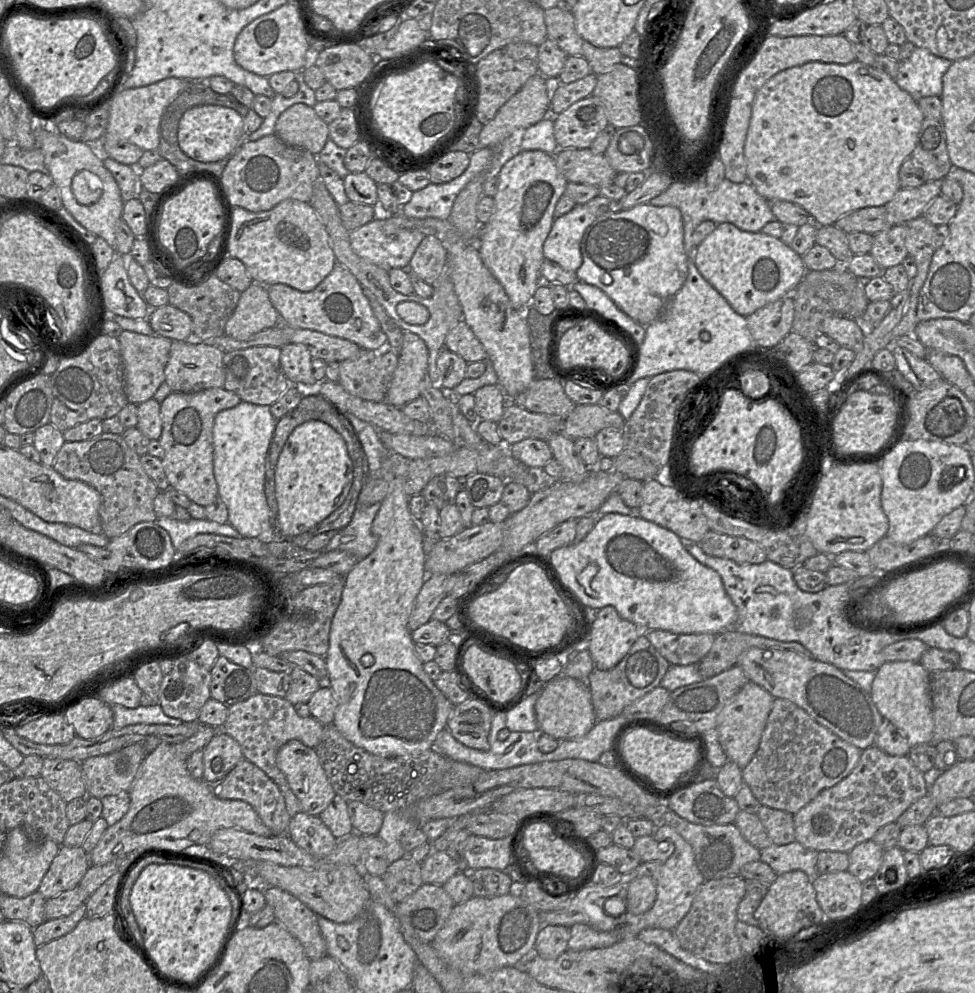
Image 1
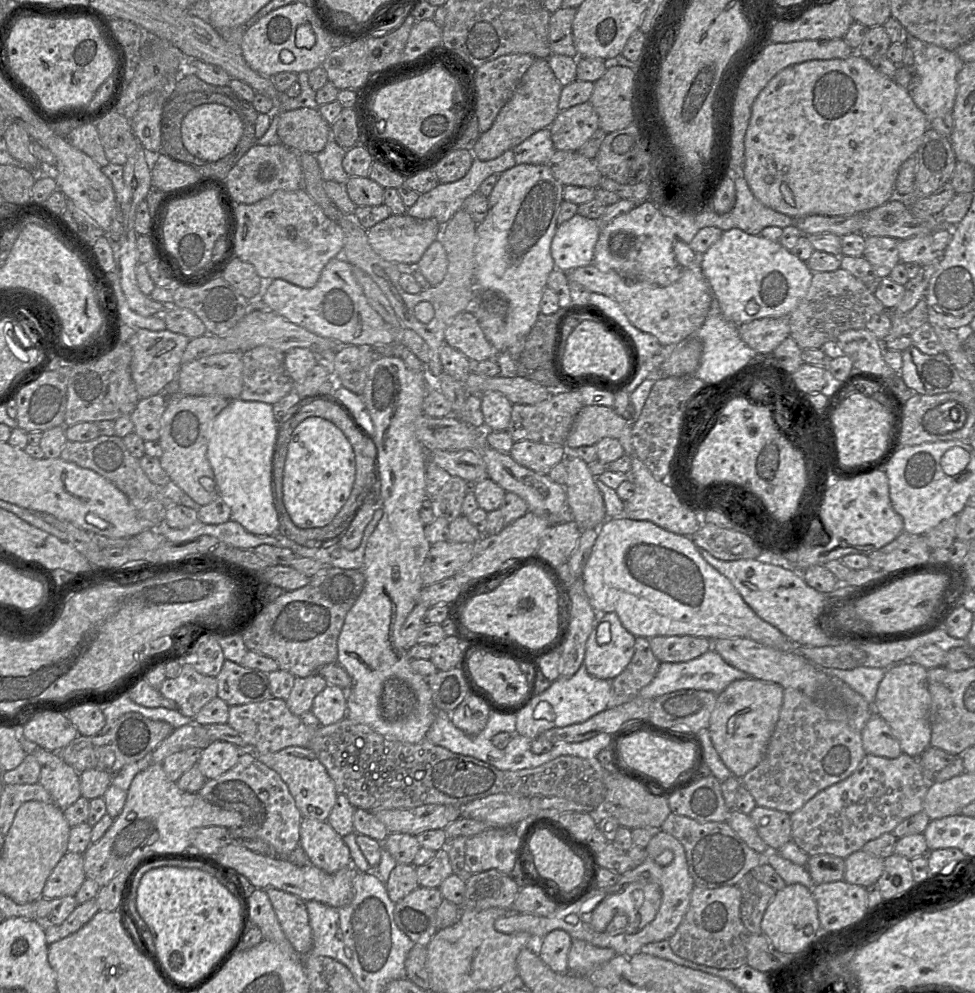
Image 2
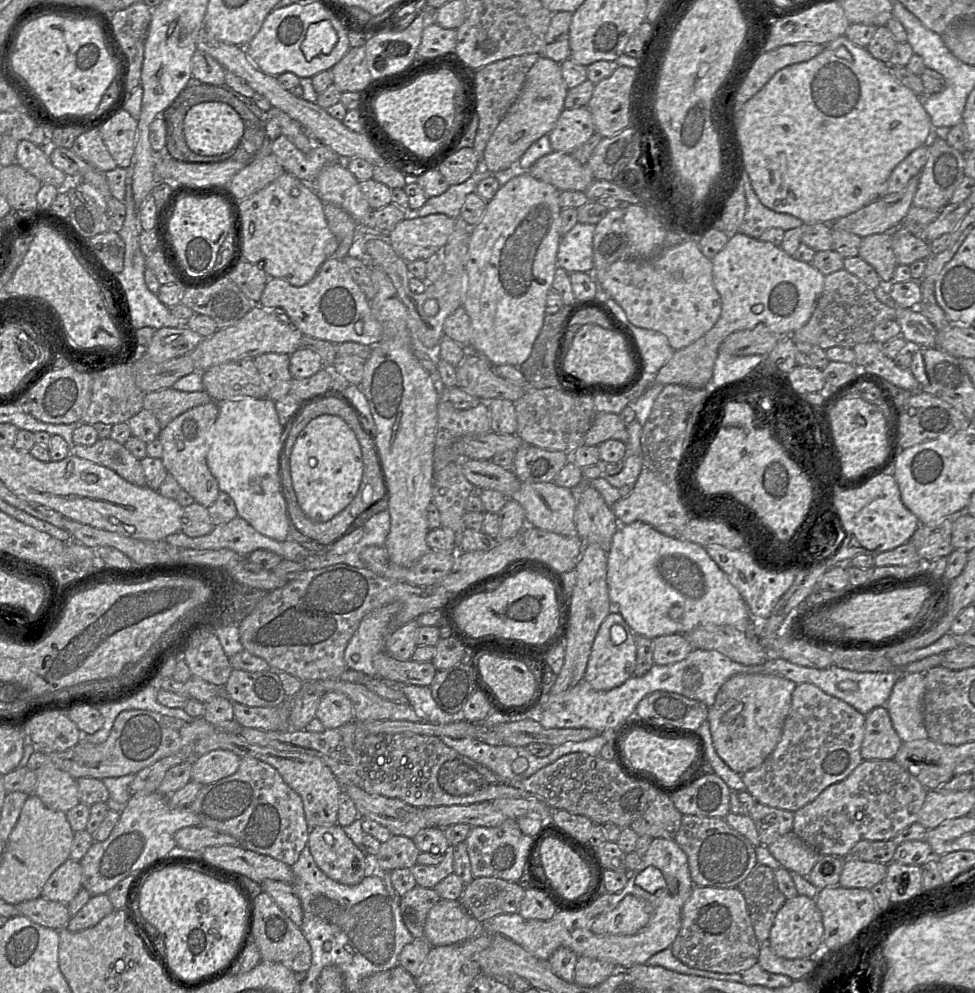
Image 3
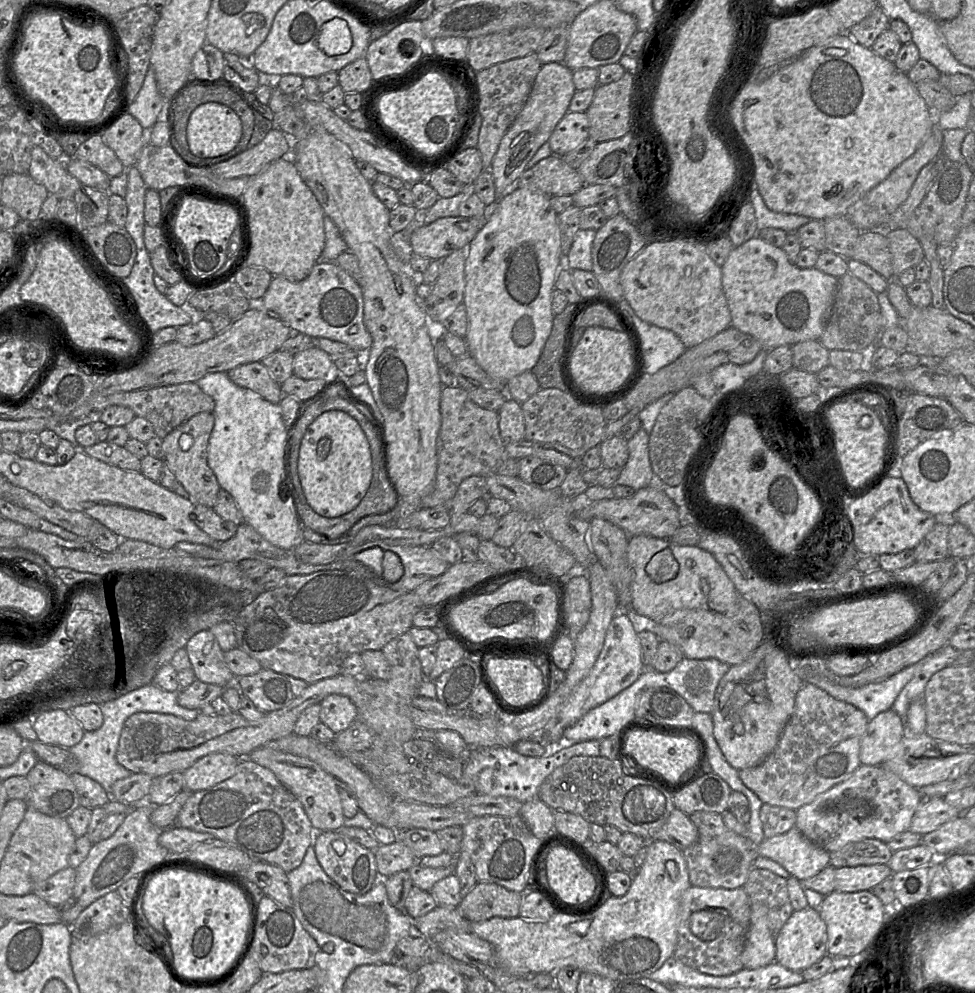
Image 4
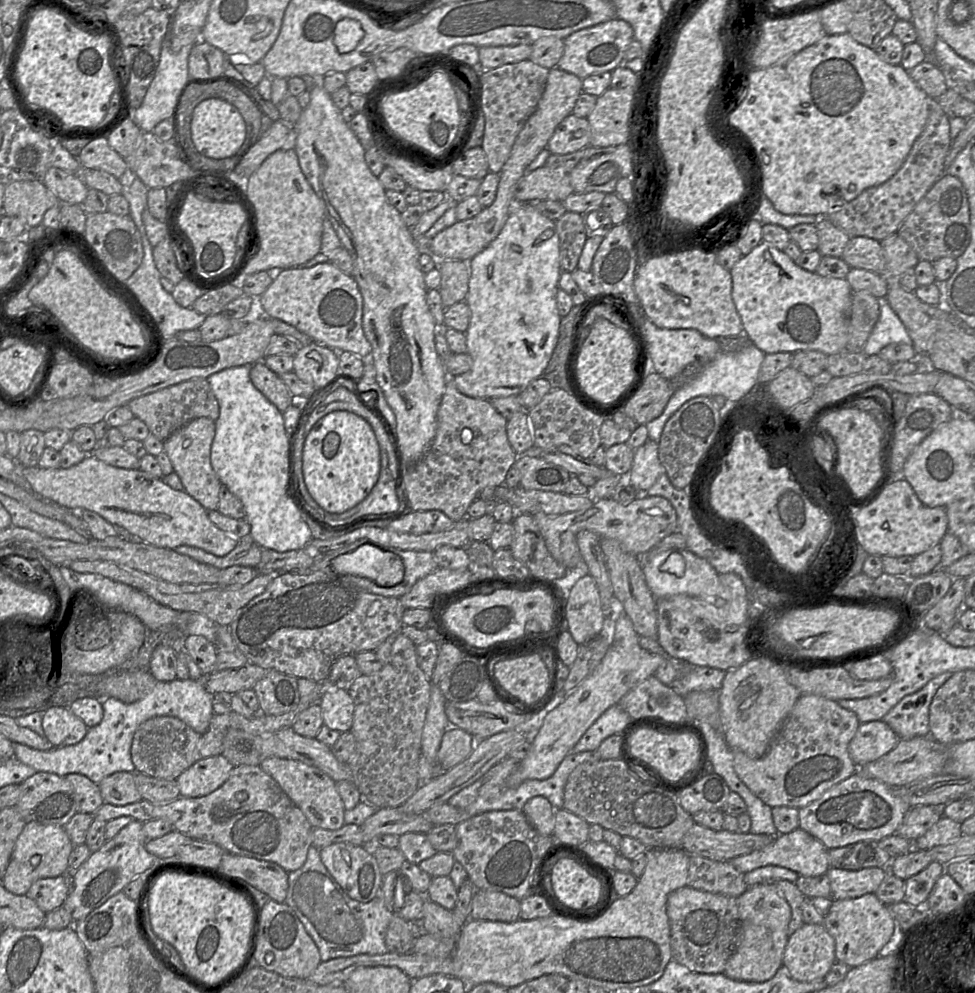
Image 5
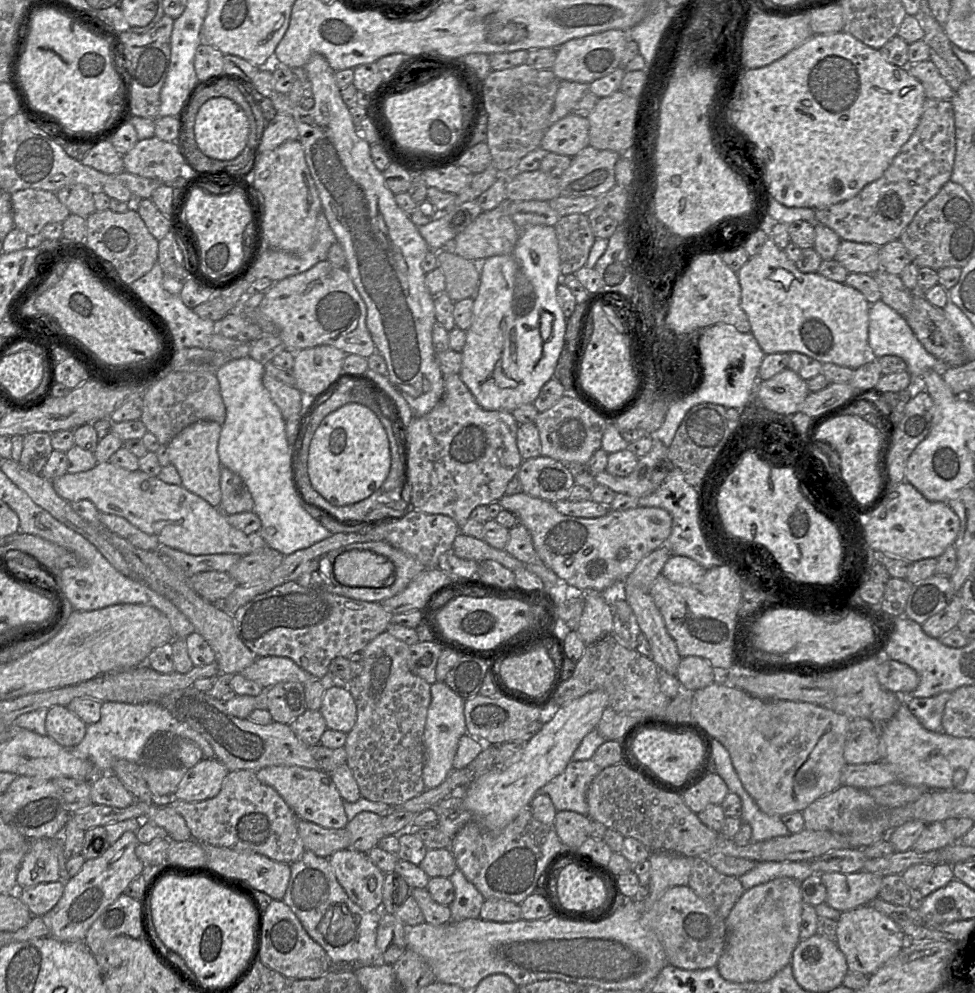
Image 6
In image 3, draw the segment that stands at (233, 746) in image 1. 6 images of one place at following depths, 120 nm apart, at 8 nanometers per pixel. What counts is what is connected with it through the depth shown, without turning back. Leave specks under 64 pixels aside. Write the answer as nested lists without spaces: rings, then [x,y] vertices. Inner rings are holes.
[[[230,750],[209,751],[193,760],[192,780],[208,785],[234,774],[241,757]]]

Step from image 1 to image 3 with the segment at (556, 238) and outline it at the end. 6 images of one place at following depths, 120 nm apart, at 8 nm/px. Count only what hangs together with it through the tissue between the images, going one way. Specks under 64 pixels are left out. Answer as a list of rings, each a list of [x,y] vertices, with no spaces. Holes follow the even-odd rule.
[[[577,223],[560,239],[557,251],[557,268],[563,268],[568,273],[584,272],[593,275],[593,235],[595,225]]]

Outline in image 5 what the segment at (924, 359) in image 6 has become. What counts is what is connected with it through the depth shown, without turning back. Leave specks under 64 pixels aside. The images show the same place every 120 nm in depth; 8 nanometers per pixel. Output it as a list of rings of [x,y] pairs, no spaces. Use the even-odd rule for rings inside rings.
[[[886,297],[877,299],[880,315],[863,347],[862,352],[866,356],[878,354],[883,347],[891,343],[912,345],[912,339],[904,324],[893,311]]]

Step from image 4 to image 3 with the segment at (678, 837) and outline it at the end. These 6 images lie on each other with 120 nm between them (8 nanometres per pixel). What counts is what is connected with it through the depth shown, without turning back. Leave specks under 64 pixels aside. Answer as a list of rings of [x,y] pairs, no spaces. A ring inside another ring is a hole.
[[[659,793],[629,827],[634,830],[638,836],[646,835],[652,838],[674,839],[680,828],[681,818],[682,814],[674,806],[671,796]]]

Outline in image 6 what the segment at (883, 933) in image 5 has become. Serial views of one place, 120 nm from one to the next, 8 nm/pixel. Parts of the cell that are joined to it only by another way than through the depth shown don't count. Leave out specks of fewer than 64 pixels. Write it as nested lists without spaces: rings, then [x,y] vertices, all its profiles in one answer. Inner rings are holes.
[[[870,905],[841,912],[836,935],[835,942],[845,955],[849,971],[867,976],[896,956],[906,944],[906,936],[900,927]]]

